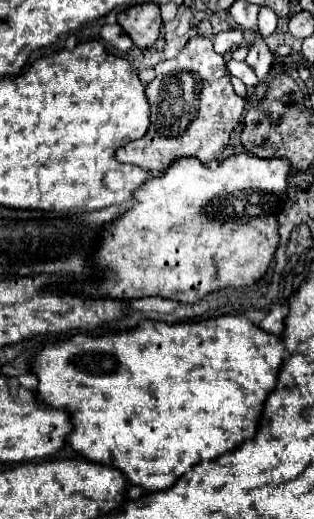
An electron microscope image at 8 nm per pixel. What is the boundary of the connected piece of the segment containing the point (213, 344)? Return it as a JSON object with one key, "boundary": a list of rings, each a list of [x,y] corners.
{"boundary":[[[217,316],[209,318],[203,322],[177,322],[177,324],[167,324],[167,322],[153,322],[153,320],[143,320],[135,328],[127,332],[109,332],[103,336],[87,336],[87,334],[75,334],[69,340],[63,340],[59,344],[49,344],[41,348],[35,356],[31,356],[29,366],[31,372],[37,376],[39,386],[37,386],[37,400],[47,406],[63,408],[69,412],[73,430],[67,434],[67,444],[83,454],[91,462],[99,462],[105,466],[113,466],[123,472],[129,484],[141,486],[147,492],[171,488],[177,478],[181,478],[191,466],[203,462],[203,460],[215,460],[217,456],[237,448],[241,442],[249,440],[257,432],[257,422],[263,412],[263,402],[267,394],[275,388],[277,384],[277,374],[283,362],[283,346],[281,338],[275,334],[263,332],[259,326],[251,324],[245,316]]]}

